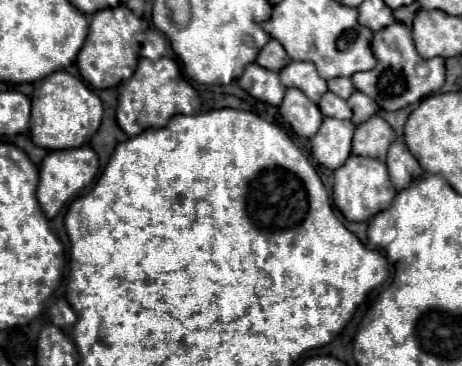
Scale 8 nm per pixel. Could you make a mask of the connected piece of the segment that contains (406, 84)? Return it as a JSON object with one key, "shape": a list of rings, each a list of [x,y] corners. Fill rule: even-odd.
{"shape":[[[400,21],[374,33],[372,49],[376,49],[374,55],[378,57],[378,65],[372,71],[352,75],[352,83],[358,91],[372,97],[386,111],[398,111],[402,107],[408,107],[408,105],[424,99],[426,95],[438,91],[445,83],[445,60],[441,57],[430,59],[418,57],[418,53],[414,49],[414,41],[410,37],[410,27]],[[378,49],[388,49],[386,55],[390,55],[390,57],[380,57]]]}

